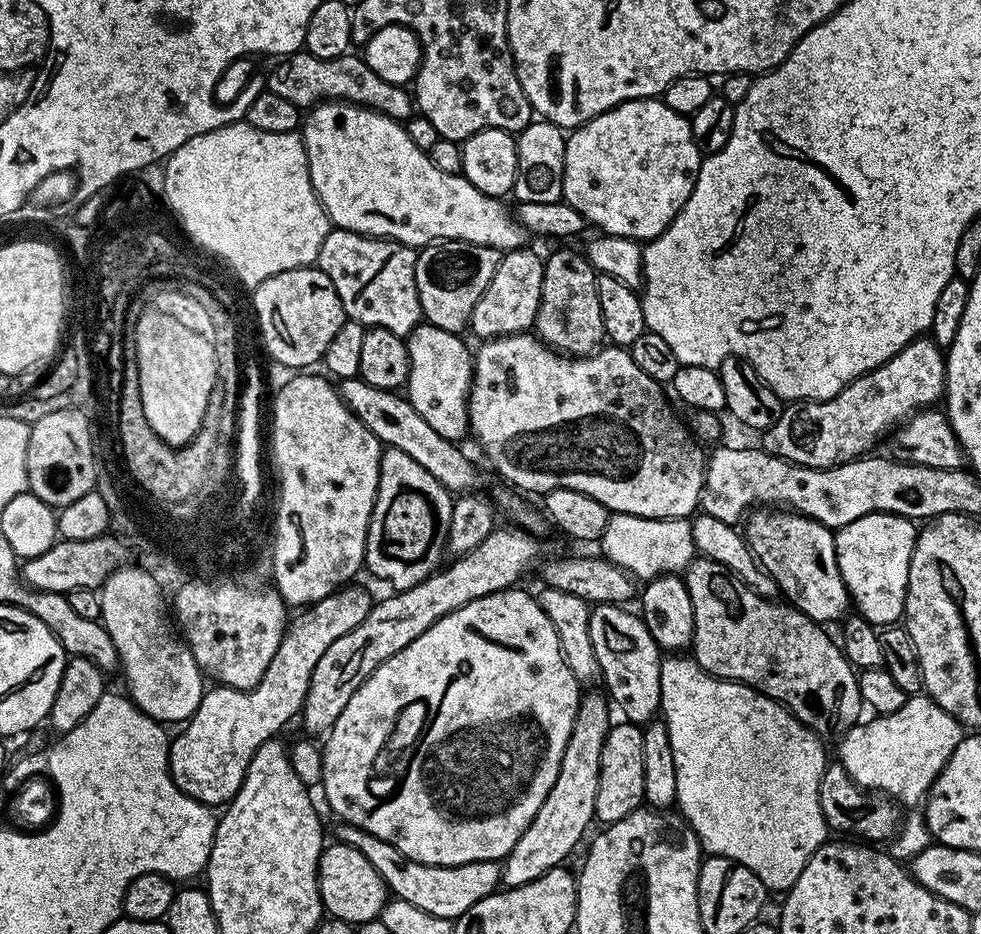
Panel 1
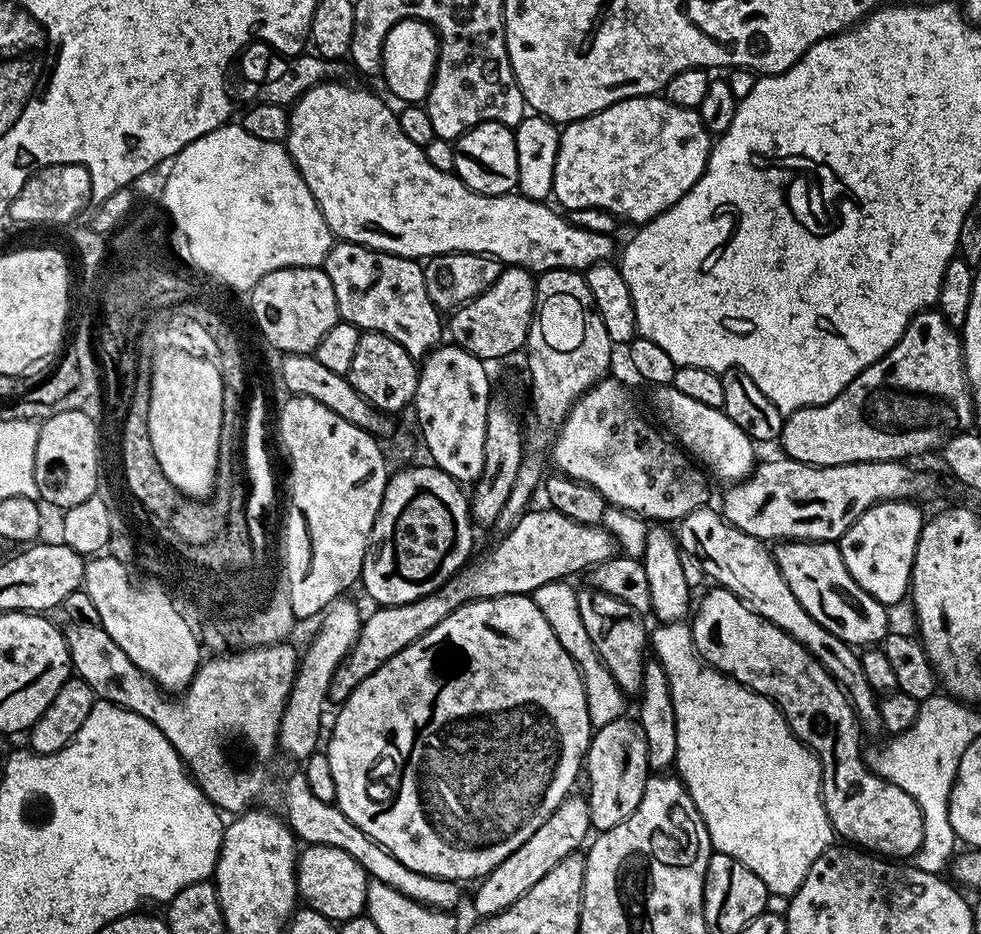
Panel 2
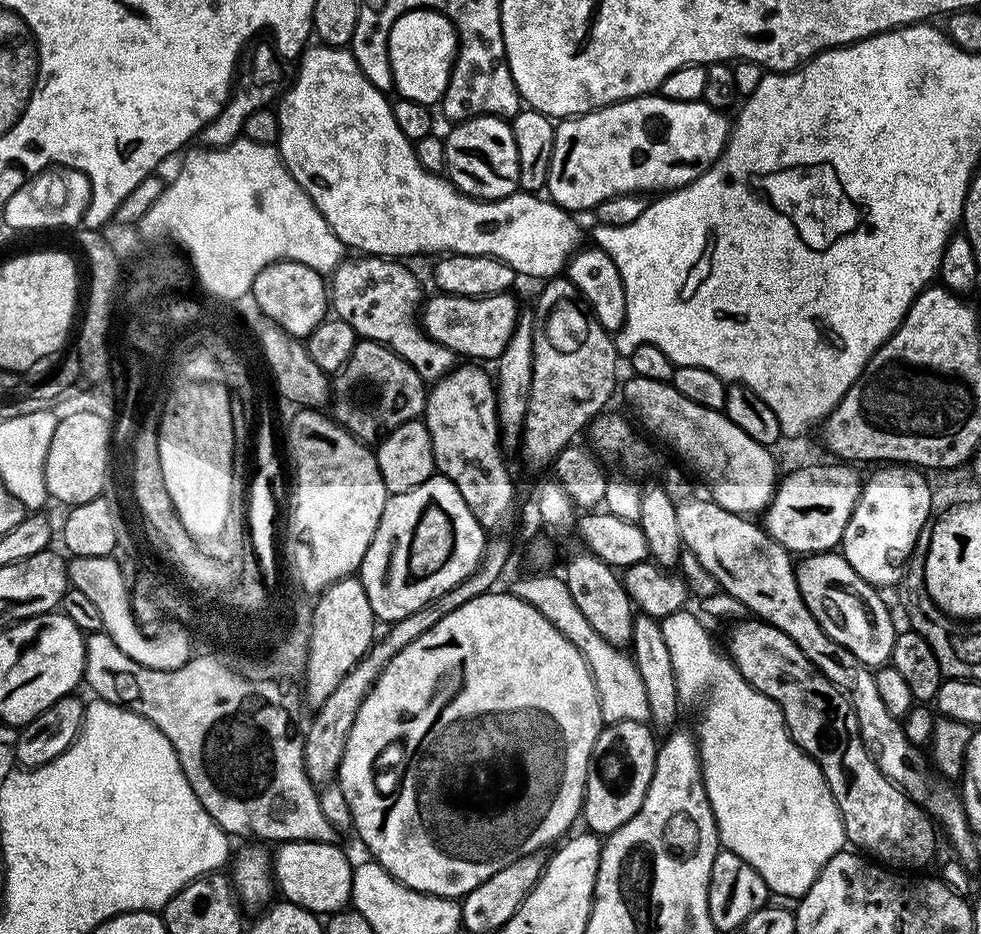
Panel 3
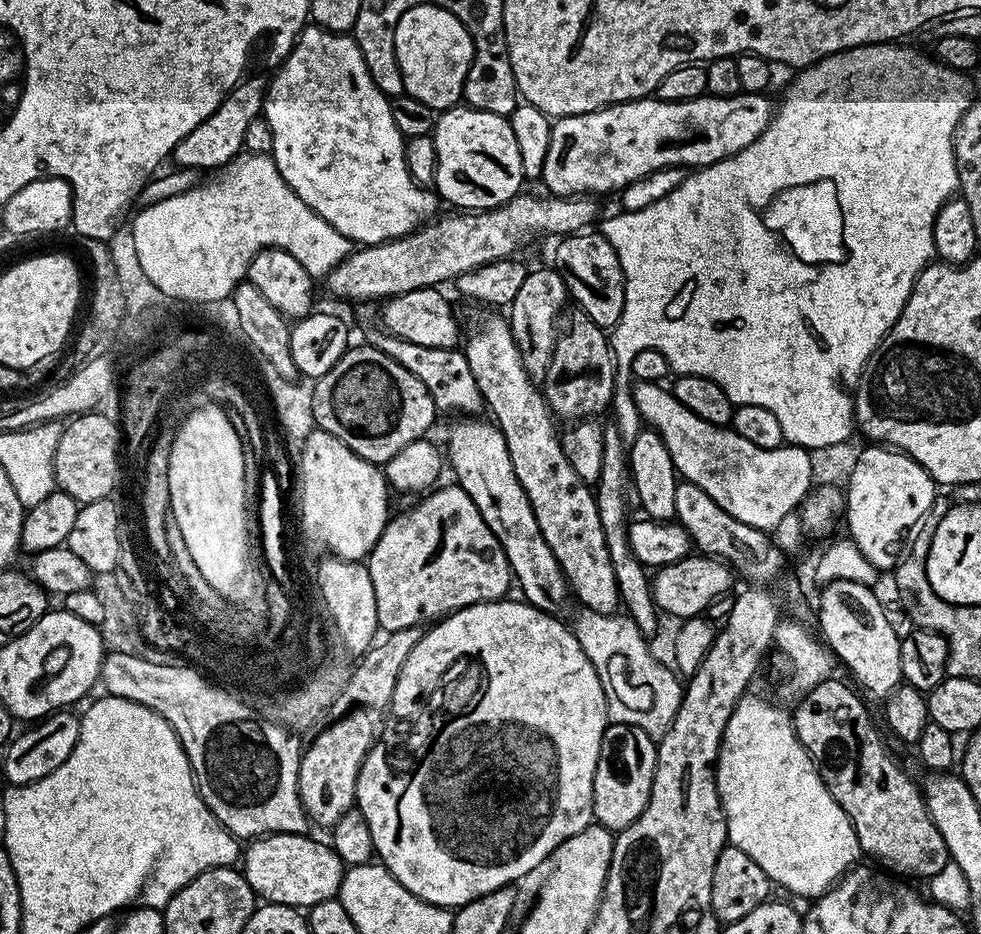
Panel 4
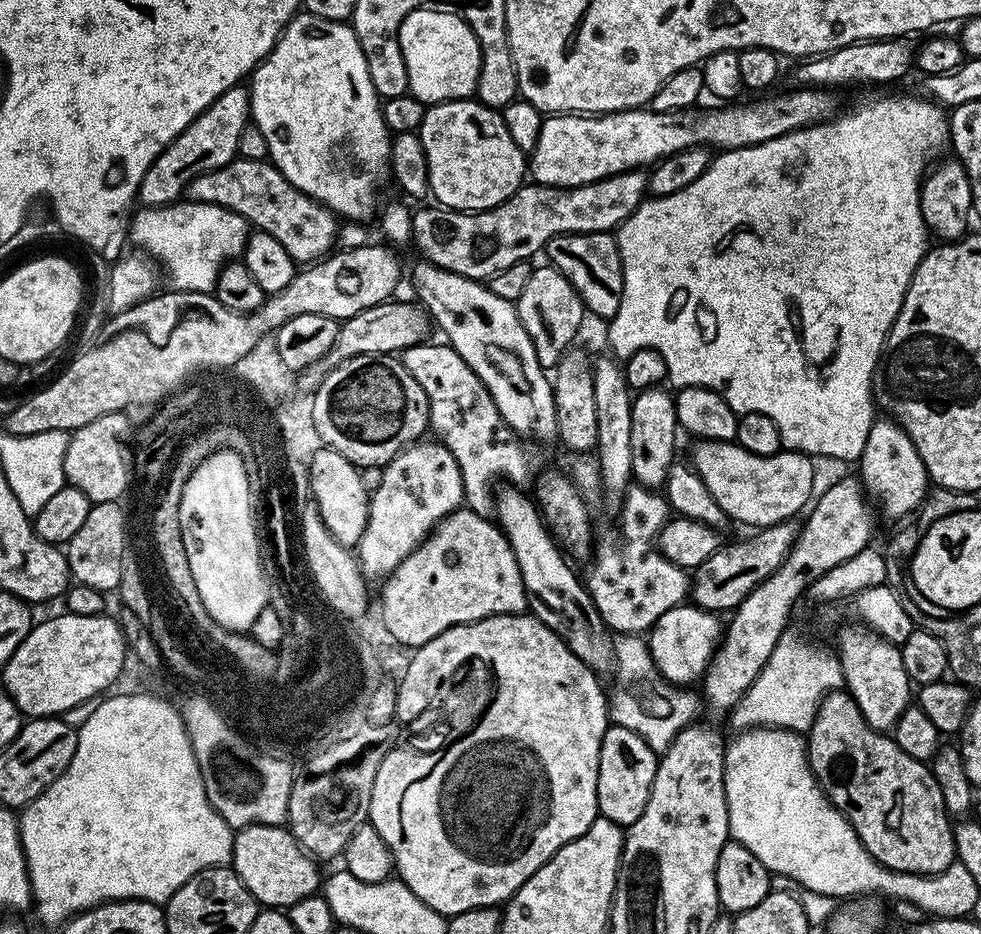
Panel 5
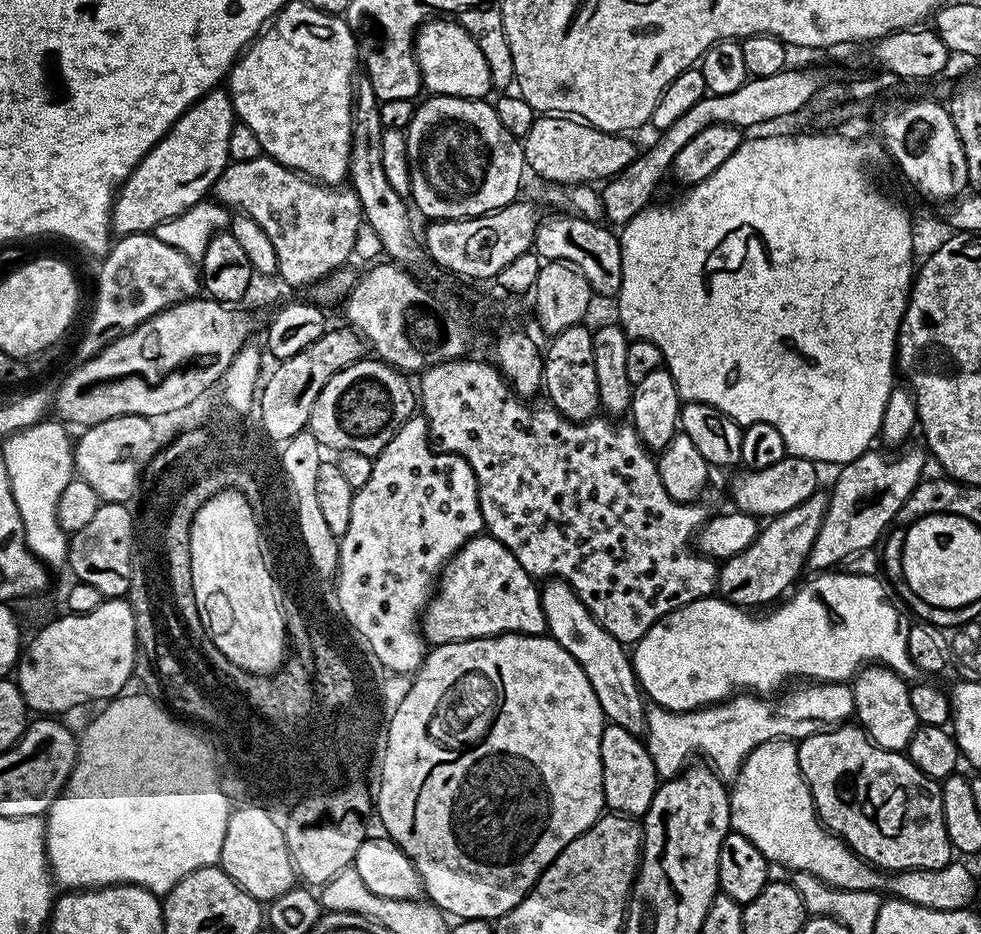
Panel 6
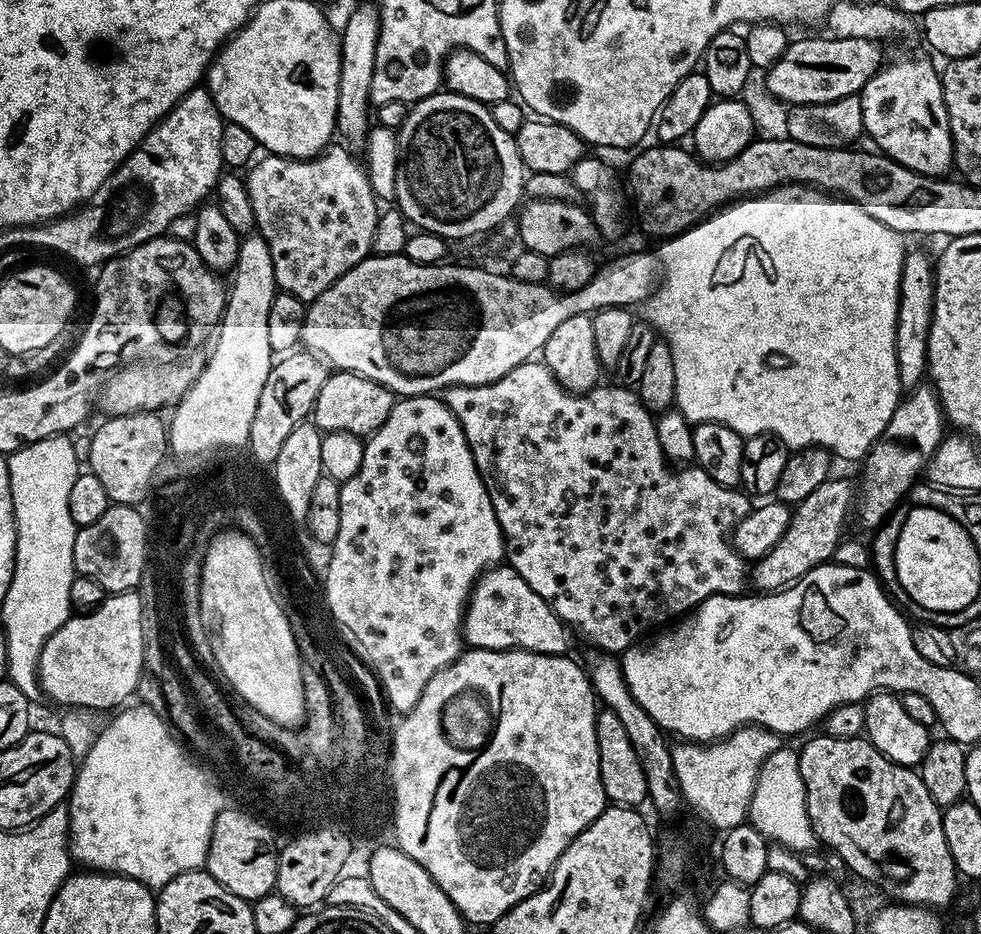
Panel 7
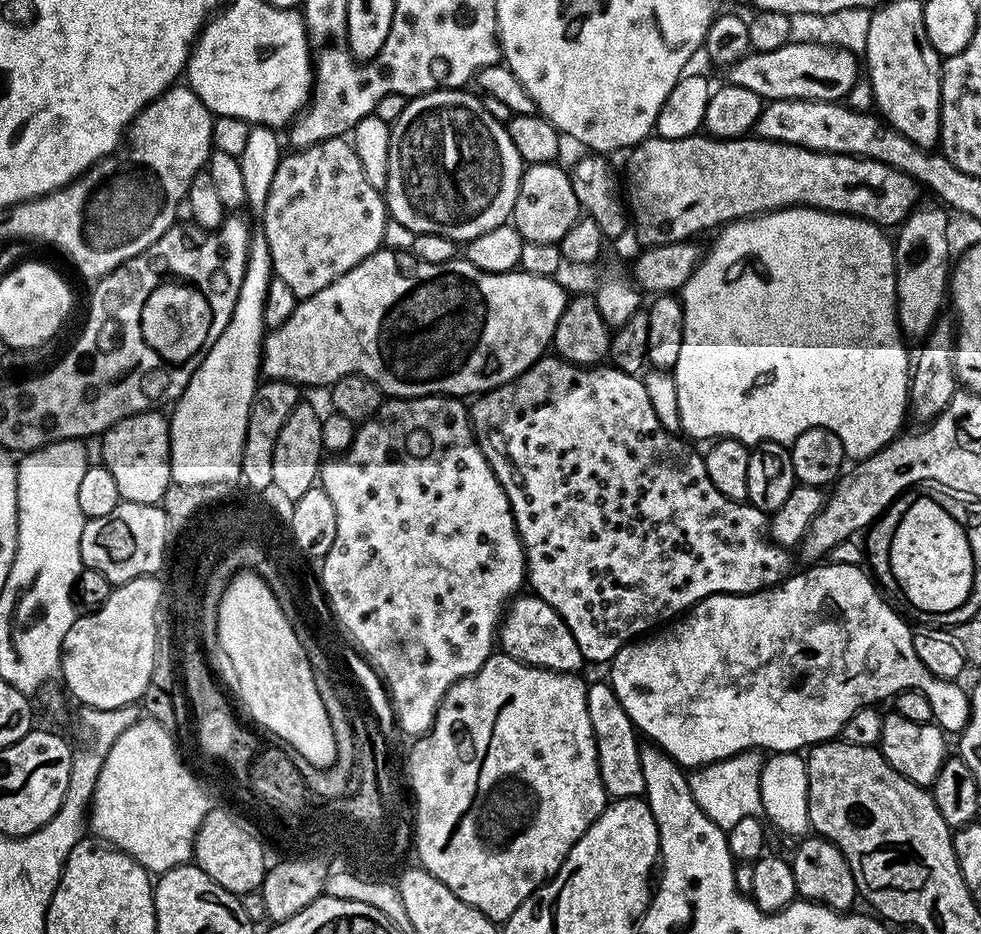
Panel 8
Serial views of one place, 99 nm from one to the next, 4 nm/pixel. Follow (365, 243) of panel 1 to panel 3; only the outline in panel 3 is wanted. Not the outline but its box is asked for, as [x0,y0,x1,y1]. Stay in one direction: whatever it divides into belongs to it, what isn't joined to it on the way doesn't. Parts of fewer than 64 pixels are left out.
[330,254,458,382]

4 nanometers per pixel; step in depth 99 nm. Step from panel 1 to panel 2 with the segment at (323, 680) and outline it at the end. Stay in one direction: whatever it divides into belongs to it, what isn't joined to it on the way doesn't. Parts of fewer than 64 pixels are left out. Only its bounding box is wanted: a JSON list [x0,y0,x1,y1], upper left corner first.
[328,506,618,705]

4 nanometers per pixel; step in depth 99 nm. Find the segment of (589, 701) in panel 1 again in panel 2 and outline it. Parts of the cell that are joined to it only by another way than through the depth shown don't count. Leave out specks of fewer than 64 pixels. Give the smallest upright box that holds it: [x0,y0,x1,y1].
[472,795,592,918]

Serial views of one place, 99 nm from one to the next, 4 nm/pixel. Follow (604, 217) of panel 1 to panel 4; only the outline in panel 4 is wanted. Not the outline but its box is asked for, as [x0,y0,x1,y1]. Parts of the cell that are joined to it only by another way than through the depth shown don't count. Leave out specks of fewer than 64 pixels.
[542,92,774,196]

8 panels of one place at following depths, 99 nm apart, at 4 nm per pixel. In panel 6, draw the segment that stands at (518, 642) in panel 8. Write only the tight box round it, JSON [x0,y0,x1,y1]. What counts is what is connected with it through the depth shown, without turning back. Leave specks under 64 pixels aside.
[422,534,545,646]

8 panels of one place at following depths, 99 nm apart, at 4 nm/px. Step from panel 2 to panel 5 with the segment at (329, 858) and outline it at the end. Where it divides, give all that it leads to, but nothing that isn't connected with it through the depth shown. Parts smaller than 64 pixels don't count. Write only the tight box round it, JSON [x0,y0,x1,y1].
[231,824,322,910]

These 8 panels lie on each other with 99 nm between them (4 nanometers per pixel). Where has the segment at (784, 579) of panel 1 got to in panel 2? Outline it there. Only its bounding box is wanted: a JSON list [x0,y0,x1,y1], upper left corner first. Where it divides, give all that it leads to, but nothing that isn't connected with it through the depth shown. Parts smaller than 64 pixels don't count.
[774,540,890,646]

